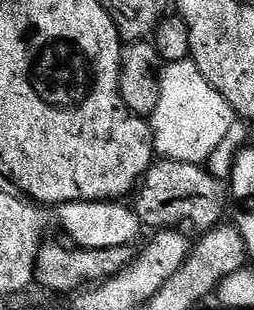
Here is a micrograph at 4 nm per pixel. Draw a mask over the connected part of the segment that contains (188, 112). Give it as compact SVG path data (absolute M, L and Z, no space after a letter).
M192 61L165 64L160 85L160 105L148 120L154 132L154 154L162 159L205 164L212 157L216 145L224 141L228 129L236 122L233 109L220 97L204 73Z

